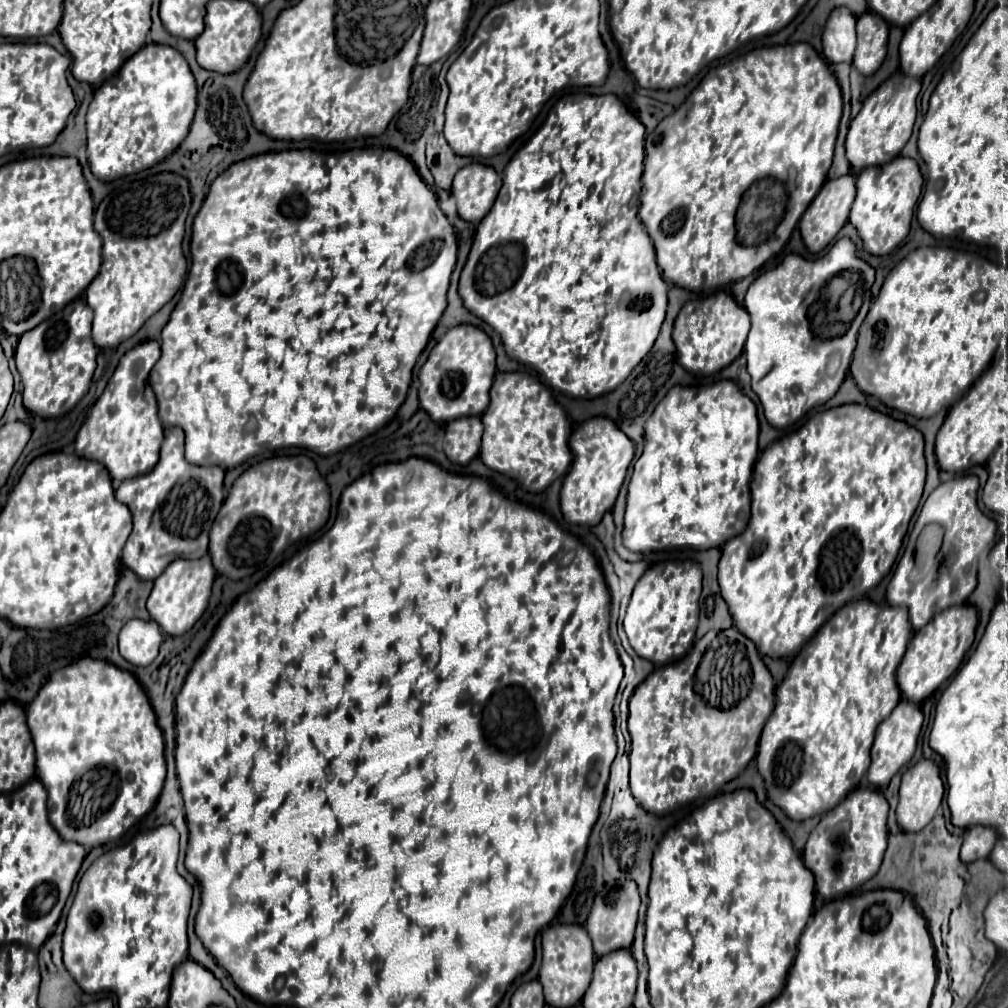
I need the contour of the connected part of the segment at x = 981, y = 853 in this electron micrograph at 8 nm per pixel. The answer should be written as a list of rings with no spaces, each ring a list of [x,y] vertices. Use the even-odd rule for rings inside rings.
[[[971,825],[967,827],[967,833],[963,835],[963,847],[961,847],[961,861],[971,863],[981,857],[989,857],[993,845],[995,845],[997,833],[993,827],[985,825]]]

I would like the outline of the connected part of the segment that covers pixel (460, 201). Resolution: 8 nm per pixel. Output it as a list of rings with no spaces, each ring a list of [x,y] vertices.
[[[469,163],[467,167],[459,169],[451,187],[451,195],[457,201],[459,217],[471,223],[479,223],[491,209],[499,187],[501,177],[489,165]]]

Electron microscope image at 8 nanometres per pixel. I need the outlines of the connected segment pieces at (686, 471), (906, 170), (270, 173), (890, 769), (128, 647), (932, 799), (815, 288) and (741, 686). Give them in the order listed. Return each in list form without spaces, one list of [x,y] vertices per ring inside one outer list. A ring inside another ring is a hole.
[[[725,379],[703,385],[695,397],[693,387],[671,387],[645,423],[645,447],[629,481],[623,545],[629,551],[663,551],[671,547],[711,549],[723,547],[727,539],[739,535],[749,523],[749,481],[759,453],[757,435],[755,403],[739,391],[735,381]]]
[[[899,157],[887,167],[867,167],[857,175],[857,197],[851,207],[849,221],[857,227],[863,247],[873,255],[885,255],[895,249],[909,233],[913,207],[921,195],[923,177],[913,159]]]
[[[363,147],[363,149],[351,149],[351,151],[343,151],[343,153],[335,153],[335,155],[329,155],[327,161],[321,153],[313,151],[313,149],[291,149],[291,151],[279,151],[279,153],[261,153],[261,155],[255,155],[251,159],[243,159],[239,163],[233,163],[229,165],[209,187],[209,193],[203,201],[203,207],[199,209],[195,221],[193,221],[193,239],[191,239],[191,269],[187,273],[187,281],[185,281],[185,287],[181,291],[181,299],[179,303],[175,305],[167,325],[163,327],[161,331],[161,357],[159,361],[155,363],[155,367],[151,369],[151,375],[149,375],[149,385],[153,387],[153,393],[157,397],[157,405],[159,405],[159,419],[163,421],[163,425],[177,425],[185,431],[185,459],[193,465],[219,465],[223,469],[231,469],[231,467],[237,467],[239,463],[247,461],[249,457],[261,453],[263,449],[279,449],[279,447],[305,447],[305,449],[311,449],[319,455],[331,455],[331,453],[337,453],[349,445],[353,445],[355,441],[375,433],[377,429],[381,429],[385,423],[391,421],[391,417],[397,413],[397,409],[401,407],[401,403],[405,401],[405,395],[407,395],[407,389],[409,389],[409,383],[411,383],[411,371],[417,363],[417,357],[421,355],[421,351],[425,349],[427,341],[429,341],[429,335],[431,331],[435,329],[441,313],[445,311],[447,307],[447,287],[449,287],[449,277],[451,277],[451,271],[455,267],[455,259],[457,259],[457,237],[455,237],[455,229],[451,227],[449,219],[443,215],[437,199],[435,199],[435,193],[423,183],[423,179],[419,179],[419,173],[415,171],[415,165],[405,157],[401,155],[399,151],[395,149],[381,149],[381,147]],[[429,239],[441,239],[441,249],[437,253],[437,257],[433,259],[431,265],[427,265],[425,269],[421,271],[415,271],[409,267],[409,257],[415,253],[415,249],[419,245],[423,245],[425,241]],[[169,387],[175,387],[175,393],[169,397]],[[249,415],[255,415],[257,417],[257,429],[253,433],[245,433],[245,423],[249,421]]]
[[[901,699],[897,703],[897,707],[893,709],[893,713],[877,727],[875,733],[875,741],[871,747],[871,767],[867,771],[867,779],[877,785],[877,787],[885,787],[889,785],[891,777],[911,761],[915,747],[917,747],[917,737],[921,733],[921,725],[923,725],[923,713],[919,709],[917,703],[911,703],[907,699]]]
[[[131,619],[119,633],[119,651],[133,665],[151,663],[161,643],[163,643],[163,631],[153,619],[151,621]]]
[[[921,759],[911,765],[899,787],[897,823],[903,831],[921,831],[937,813],[945,787],[939,775],[939,765],[931,759]]]
[[[841,237],[823,257],[803,259],[799,255],[789,255],[775,269],[759,275],[751,283],[743,303],[751,315],[751,331],[745,341],[747,371],[751,375],[753,391],[763,405],[765,417],[773,427],[783,429],[793,425],[809,409],[827,403],[837,393],[851,365],[857,331],[869,309],[867,303],[873,281],[875,269],[857,255],[857,247],[849,237]],[[789,261],[797,261],[799,265],[785,269]],[[843,269],[851,269],[863,275],[867,299],[843,335],[835,339],[819,339],[811,333],[807,307],[817,299],[821,287]]]
[[[735,625],[705,633],[677,663],[657,667],[637,685],[629,699],[631,773],[629,785],[639,805],[655,815],[669,813],[699,797],[715,795],[723,783],[735,779],[755,757],[761,729],[773,711],[775,681],[755,643]]]

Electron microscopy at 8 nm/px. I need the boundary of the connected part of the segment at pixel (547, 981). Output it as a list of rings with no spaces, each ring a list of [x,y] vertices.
[[[549,925],[541,931],[541,947],[543,947],[543,963],[539,971],[539,981],[545,991],[545,1001],[551,1007],[571,1007],[575,1005],[589,987],[595,953],[591,947],[591,939],[581,925]]]

